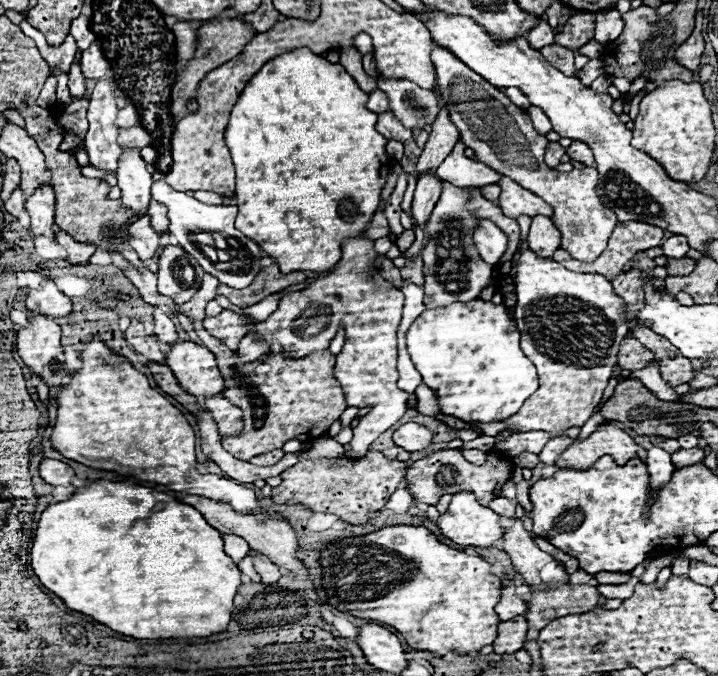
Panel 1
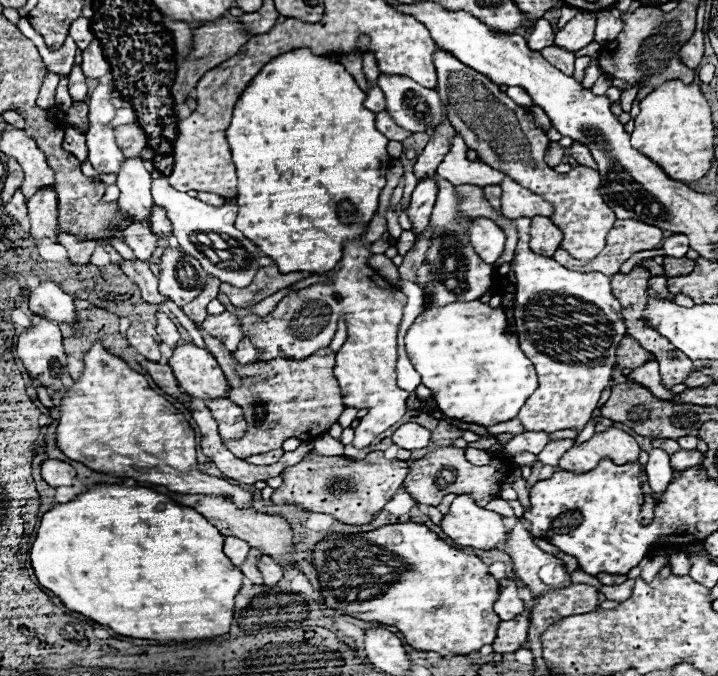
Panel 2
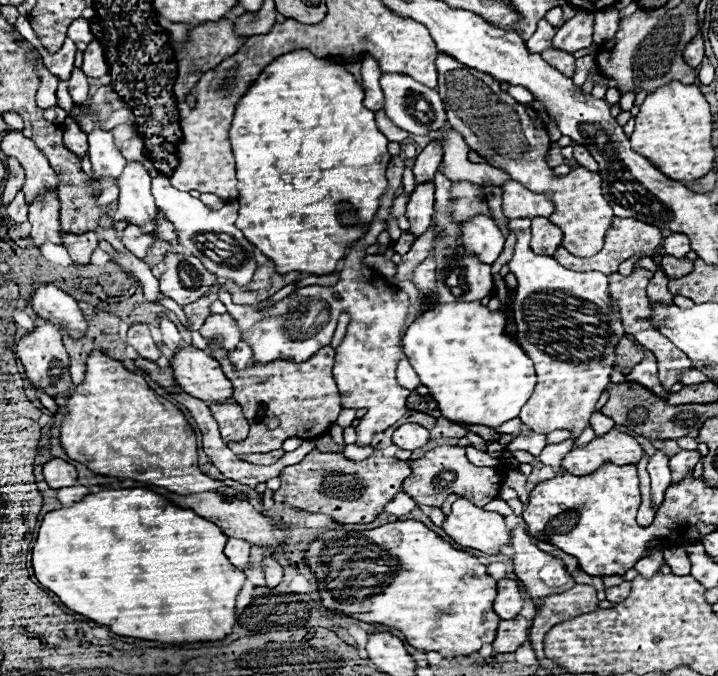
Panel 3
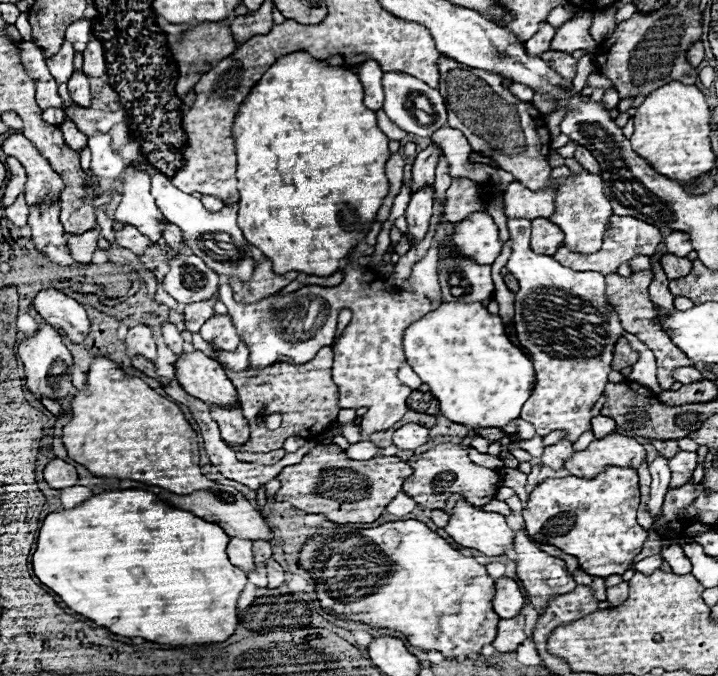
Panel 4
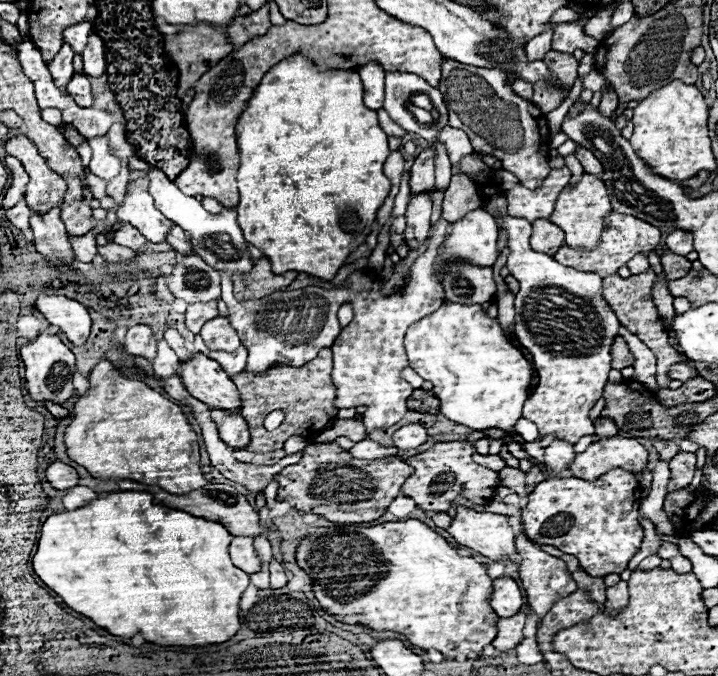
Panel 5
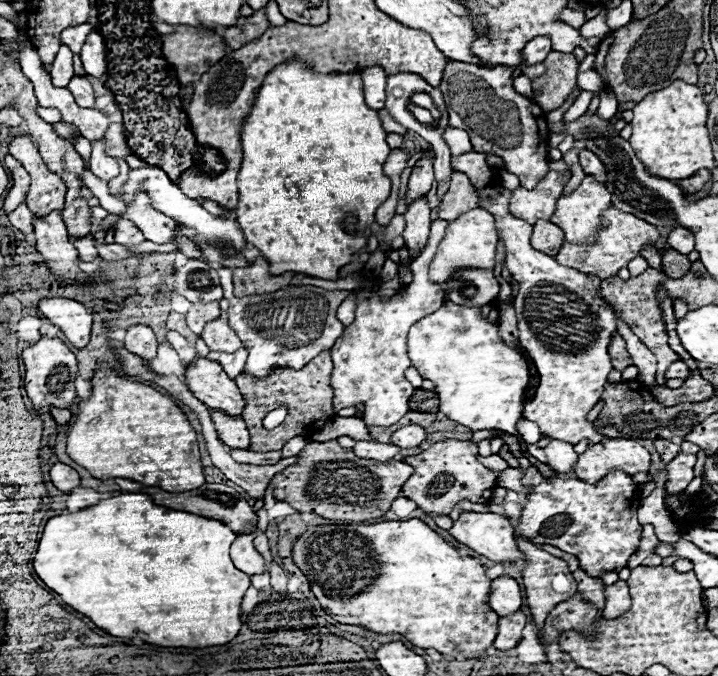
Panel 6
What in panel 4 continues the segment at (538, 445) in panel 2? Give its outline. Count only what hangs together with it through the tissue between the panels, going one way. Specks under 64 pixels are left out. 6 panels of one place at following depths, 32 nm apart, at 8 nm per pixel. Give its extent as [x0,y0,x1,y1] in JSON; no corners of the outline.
[514,436,544,458]

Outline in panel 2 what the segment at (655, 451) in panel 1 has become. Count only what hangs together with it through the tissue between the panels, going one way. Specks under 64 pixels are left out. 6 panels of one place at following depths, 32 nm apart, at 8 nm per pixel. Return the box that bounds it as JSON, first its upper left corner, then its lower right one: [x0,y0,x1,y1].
[646,448,672,502]

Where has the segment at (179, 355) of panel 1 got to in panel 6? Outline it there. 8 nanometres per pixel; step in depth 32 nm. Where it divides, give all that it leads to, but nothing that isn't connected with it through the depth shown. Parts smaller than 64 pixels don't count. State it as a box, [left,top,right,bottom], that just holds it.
[186,358,242,416]

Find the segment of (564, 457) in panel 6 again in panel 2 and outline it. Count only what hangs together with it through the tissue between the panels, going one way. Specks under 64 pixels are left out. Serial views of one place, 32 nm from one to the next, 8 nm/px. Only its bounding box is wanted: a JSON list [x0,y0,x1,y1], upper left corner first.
[538,438,574,466]

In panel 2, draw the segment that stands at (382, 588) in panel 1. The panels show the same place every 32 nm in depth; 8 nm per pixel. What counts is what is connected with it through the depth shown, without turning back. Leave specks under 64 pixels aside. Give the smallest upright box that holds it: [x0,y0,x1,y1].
[310,522,500,656]

